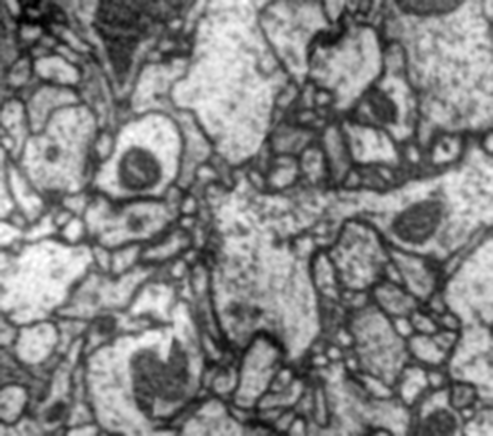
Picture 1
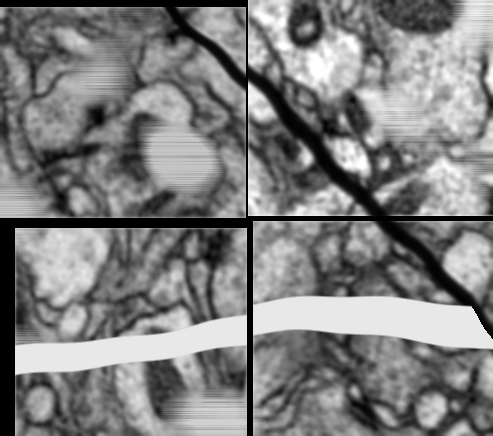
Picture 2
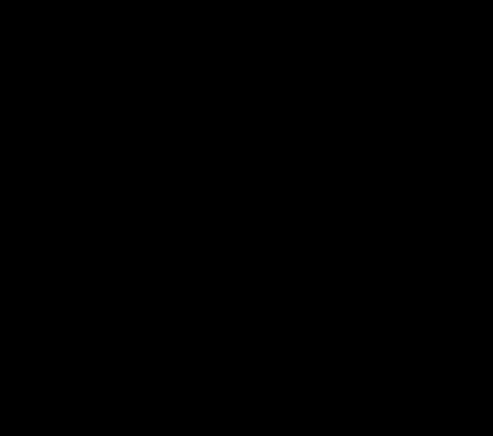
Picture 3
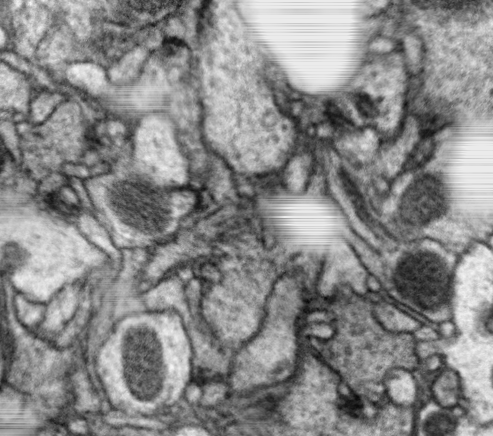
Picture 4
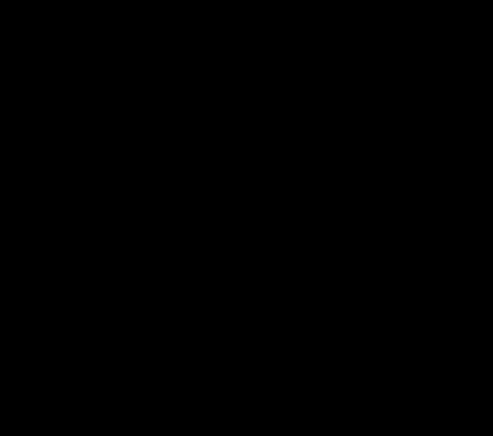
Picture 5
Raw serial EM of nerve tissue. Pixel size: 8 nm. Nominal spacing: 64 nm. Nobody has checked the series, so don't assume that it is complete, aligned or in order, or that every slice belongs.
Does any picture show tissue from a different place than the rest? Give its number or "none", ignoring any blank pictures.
none

